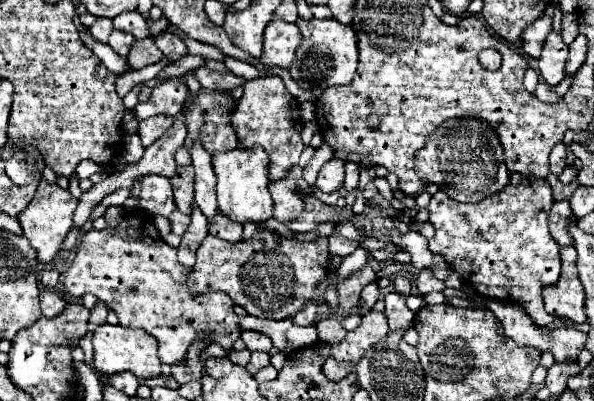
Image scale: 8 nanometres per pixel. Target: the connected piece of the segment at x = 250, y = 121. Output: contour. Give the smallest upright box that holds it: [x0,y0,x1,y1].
[231,76,303,180]

